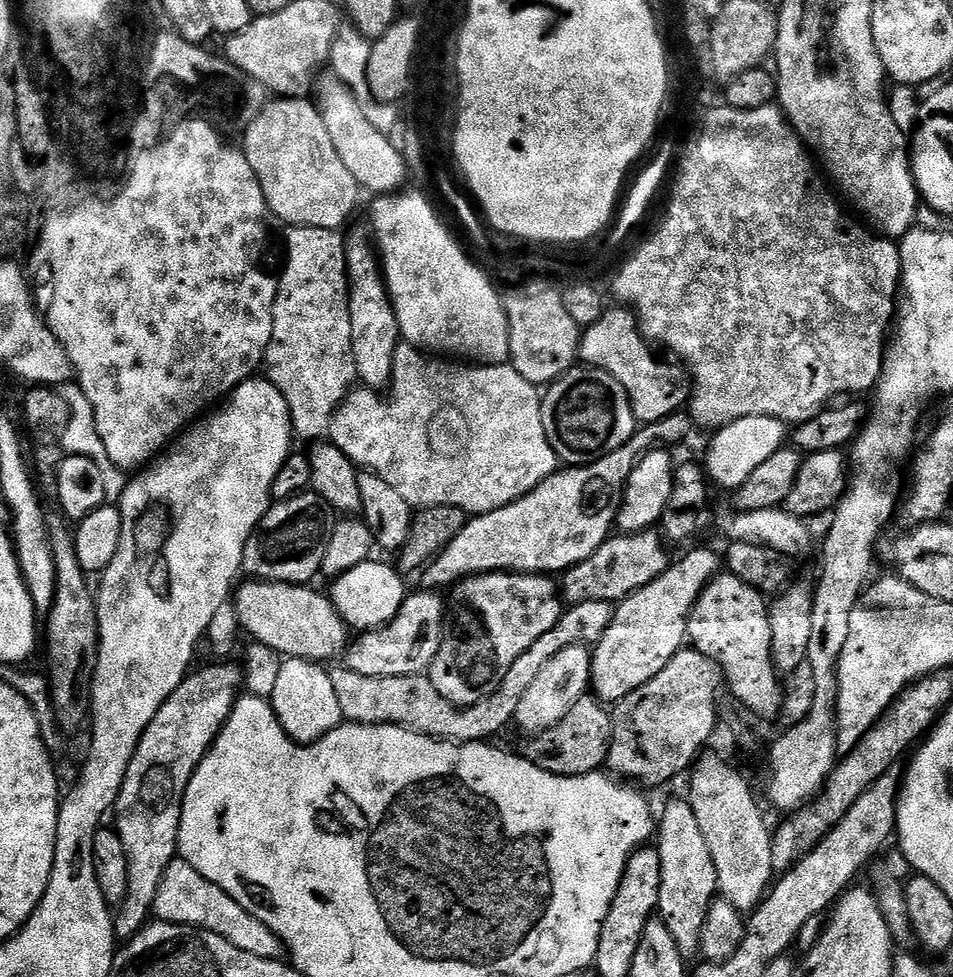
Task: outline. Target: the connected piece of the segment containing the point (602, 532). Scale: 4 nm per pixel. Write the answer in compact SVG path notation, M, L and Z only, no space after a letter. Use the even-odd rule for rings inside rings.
M681 410L653 424L637 427L637 430L618 450L606 454L606 458L592 464L564 466L547 476L532 492L501 509L473 515L464 529L423 569L423 587L428 590L448 590L466 576L478 576L481 572L526 572L529 574L563 574L576 564L586 562L608 538L613 535L616 510L624 497L624 487L645 452L656 448L667 449L668 444L680 444L694 429L694 421L687 411Z

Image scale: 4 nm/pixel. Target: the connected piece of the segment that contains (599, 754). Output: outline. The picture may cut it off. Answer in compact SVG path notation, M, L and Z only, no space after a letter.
M589 694L574 702L570 714L566 714L558 726L531 737L527 741L526 756L533 764L555 776L585 776L605 767L611 741L611 711L595 695Z

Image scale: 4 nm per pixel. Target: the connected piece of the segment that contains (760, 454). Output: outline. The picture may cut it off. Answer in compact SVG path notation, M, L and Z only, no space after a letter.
M769 416L738 418L713 436L716 437L708 444L707 479L720 488L735 490L750 478L750 474L754 474L754 470L758 470L758 466L762 466L762 462L766 462L766 458L770 458L770 454L785 447L786 425L784 421Z

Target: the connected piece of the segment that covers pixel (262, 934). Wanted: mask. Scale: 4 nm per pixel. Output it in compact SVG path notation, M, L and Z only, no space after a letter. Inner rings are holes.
M174 859L166 866L166 874L162 874L162 886L158 886L158 898L154 898L152 907L156 920L165 920L167 924L184 924L187 928L201 928L207 932L218 934L218 938L226 938L230 946L238 946L238 950L246 950L246 954L254 954L254 958L280 960L282 945L280 939L266 926L266 922L258 922L250 910L242 910L226 890L214 886L194 866L182 859Z

